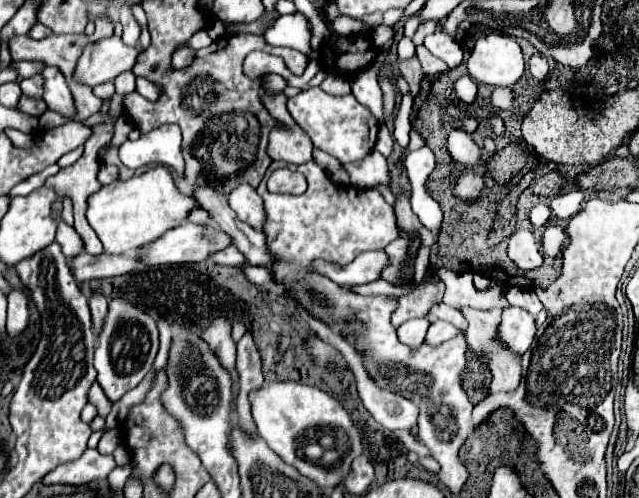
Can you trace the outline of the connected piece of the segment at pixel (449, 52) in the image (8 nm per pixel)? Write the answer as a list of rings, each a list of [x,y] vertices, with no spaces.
[[[436,29],[438,33],[442,33],[440,37],[442,37],[442,45],[436,49],[436,47],[428,47],[426,45],[426,41],[424,41],[424,47],[432,53],[432,55],[436,55],[436,57],[440,57],[448,67],[458,67],[460,65],[460,61],[462,61],[462,49],[460,49],[460,45],[458,43],[454,43],[452,41],[452,37],[444,31],[444,29]]]

